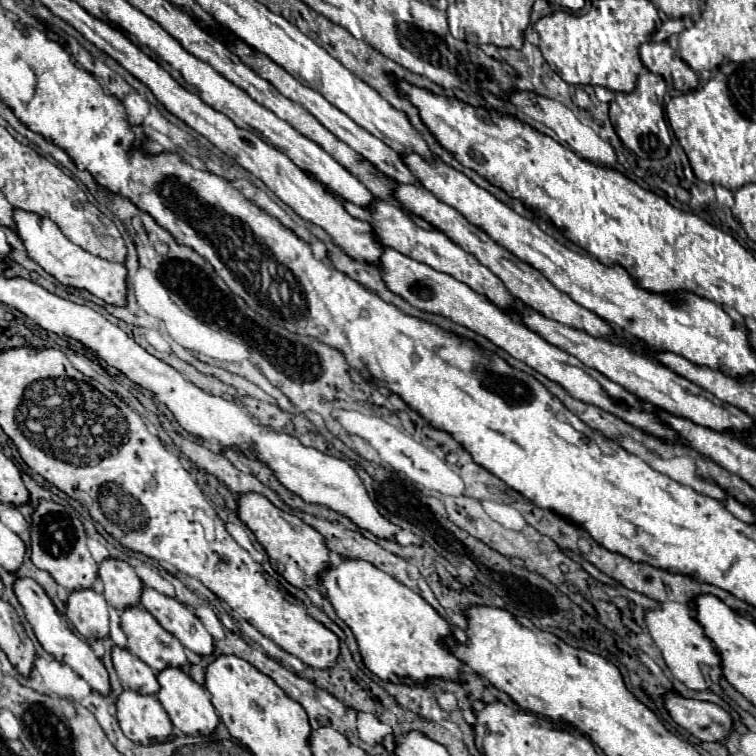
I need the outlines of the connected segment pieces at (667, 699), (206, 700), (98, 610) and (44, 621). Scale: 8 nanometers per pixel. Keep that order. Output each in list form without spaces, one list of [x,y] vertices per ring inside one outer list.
[[[673,690],[665,692],[663,702],[665,702],[669,716],[681,728],[685,728],[689,734],[693,734],[699,740],[719,742],[733,728],[733,720],[717,704],[683,698],[681,694],[677,694]]]
[[[165,668],[159,676],[157,676],[159,684],[161,684],[161,690],[157,694],[157,700],[163,704],[163,708],[167,710],[173,726],[187,734],[187,736],[197,736],[197,734],[203,734],[207,738],[213,738],[215,734],[215,728],[219,724],[219,716],[215,714],[215,708],[211,704],[211,696],[209,692],[199,686],[197,682],[193,682],[181,668]]]
[[[95,590],[71,592],[67,602],[67,618],[87,640],[101,640],[109,636],[107,602]]]
[[[17,578],[15,580],[15,594],[17,594],[17,600],[21,602],[21,606],[25,610],[25,618],[31,624],[43,650],[47,650],[51,656],[55,656],[55,660],[59,660],[59,662],[67,664],[71,670],[75,670],[95,692],[99,692],[101,696],[109,696],[111,684],[109,684],[109,674],[107,674],[103,662],[93,654],[93,650],[89,648],[89,644],[85,640],[81,640],[79,636],[75,636],[69,630],[67,622],[61,618],[61,614],[57,614],[53,602],[45,594],[45,590],[31,578]]]

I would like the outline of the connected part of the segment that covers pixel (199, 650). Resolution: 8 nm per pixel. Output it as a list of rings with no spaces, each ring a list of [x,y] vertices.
[[[143,588],[141,606],[153,614],[153,618],[171,632],[185,648],[199,656],[213,654],[213,638],[201,624],[201,620],[193,614],[191,608],[181,604],[175,598],[159,594],[153,588]]]

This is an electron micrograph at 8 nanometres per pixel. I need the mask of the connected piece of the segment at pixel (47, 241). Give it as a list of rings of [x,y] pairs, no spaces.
[[[13,210],[13,222],[17,236],[23,240],[25,250],[31,260],[35,260],[47,274],[55,276],[61,284],[73,286],[73,288],[85,288],[97,298],[105,300],[107,304],[125,306],[125,292],[127,292],[127,270],[123,264],[115,264],[109,260],[103,260],[99,256],[93,256],[79,248],[77,244],[69,242],[59,226],[53,220],[47,220],[35,212],[27,210]]]

